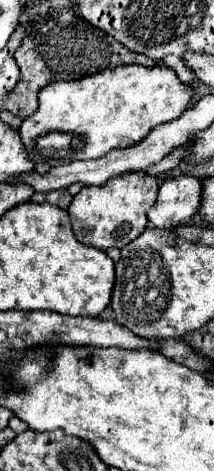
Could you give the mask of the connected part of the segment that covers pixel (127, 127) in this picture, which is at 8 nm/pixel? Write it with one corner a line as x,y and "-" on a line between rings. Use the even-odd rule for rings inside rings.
121,65
117,69
105,69
101,73
77,79
77,81
53,81
39,91
39,105
35,113
23,119
19,127
21,143
29,159
39,163
67,163
77,159
97,159
109,149
123,149
141,141
155,125
177,119
185,109
193,91
187,83
181,83
173,69
165,65
141,67
141,65
-
51,131
71,133
81,137
83,143
77,151
59,157
53,149
39,149
35,145
37,137

